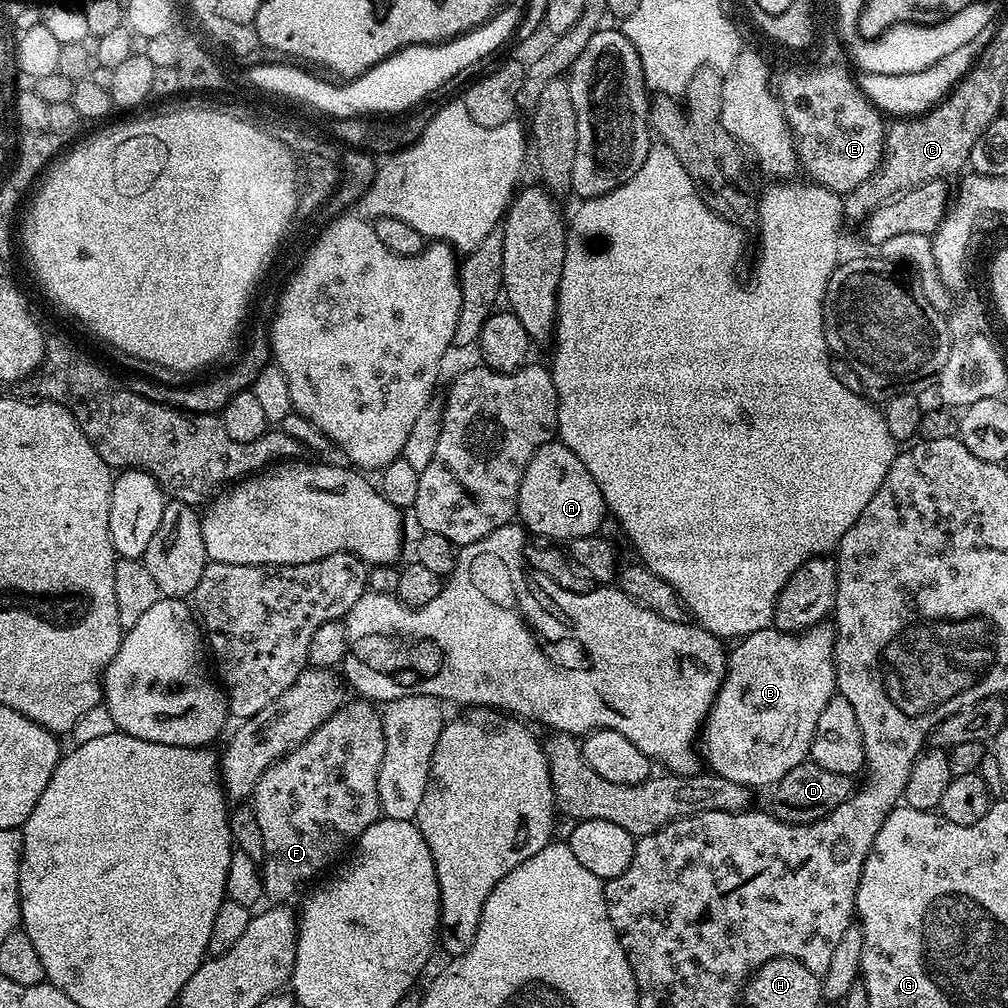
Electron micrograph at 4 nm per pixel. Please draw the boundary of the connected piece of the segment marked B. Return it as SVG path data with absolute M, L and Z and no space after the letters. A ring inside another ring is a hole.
M828 622L814 624L799 634L780 632L769 626L743 637L737 643L740 645L727 653L728 669L724 672L724 681L708 712L708 719L702 725L702 756L715 775L744 784L749 790L767 789L775 786L782 774L790 774L794 766L809 759L814 726L818 726L826 702L837 695L835 641L835 627Z

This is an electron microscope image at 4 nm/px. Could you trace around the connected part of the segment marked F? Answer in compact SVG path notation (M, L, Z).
M352 698L328 721L322 722L303 744L286 753L261 774L255 788L254 809L265 842L262 875L264 895L269 901L288 902L307 880L315 881L315 876L347 844L355 845L360 835L375 820L381 819L378 780L385 752L381 709L373 701Z

